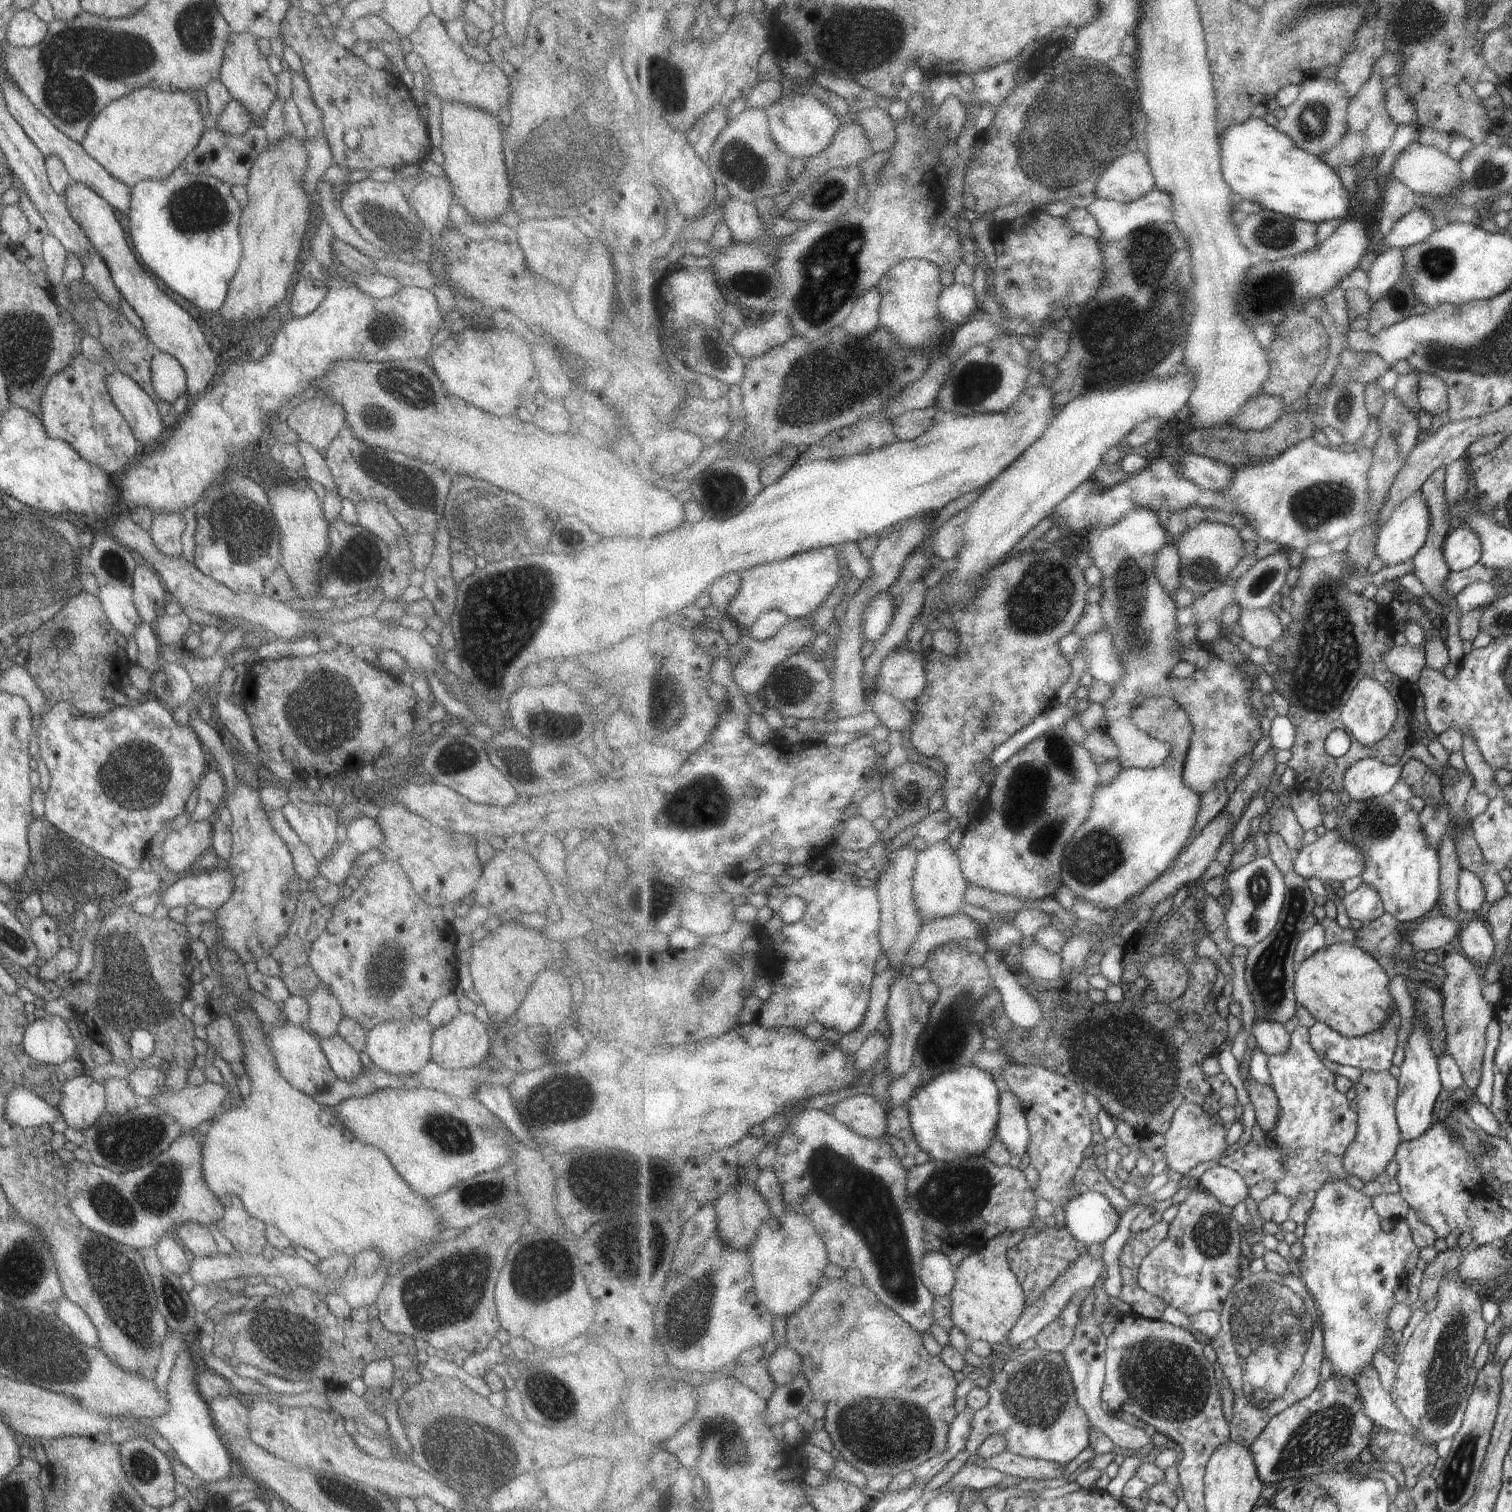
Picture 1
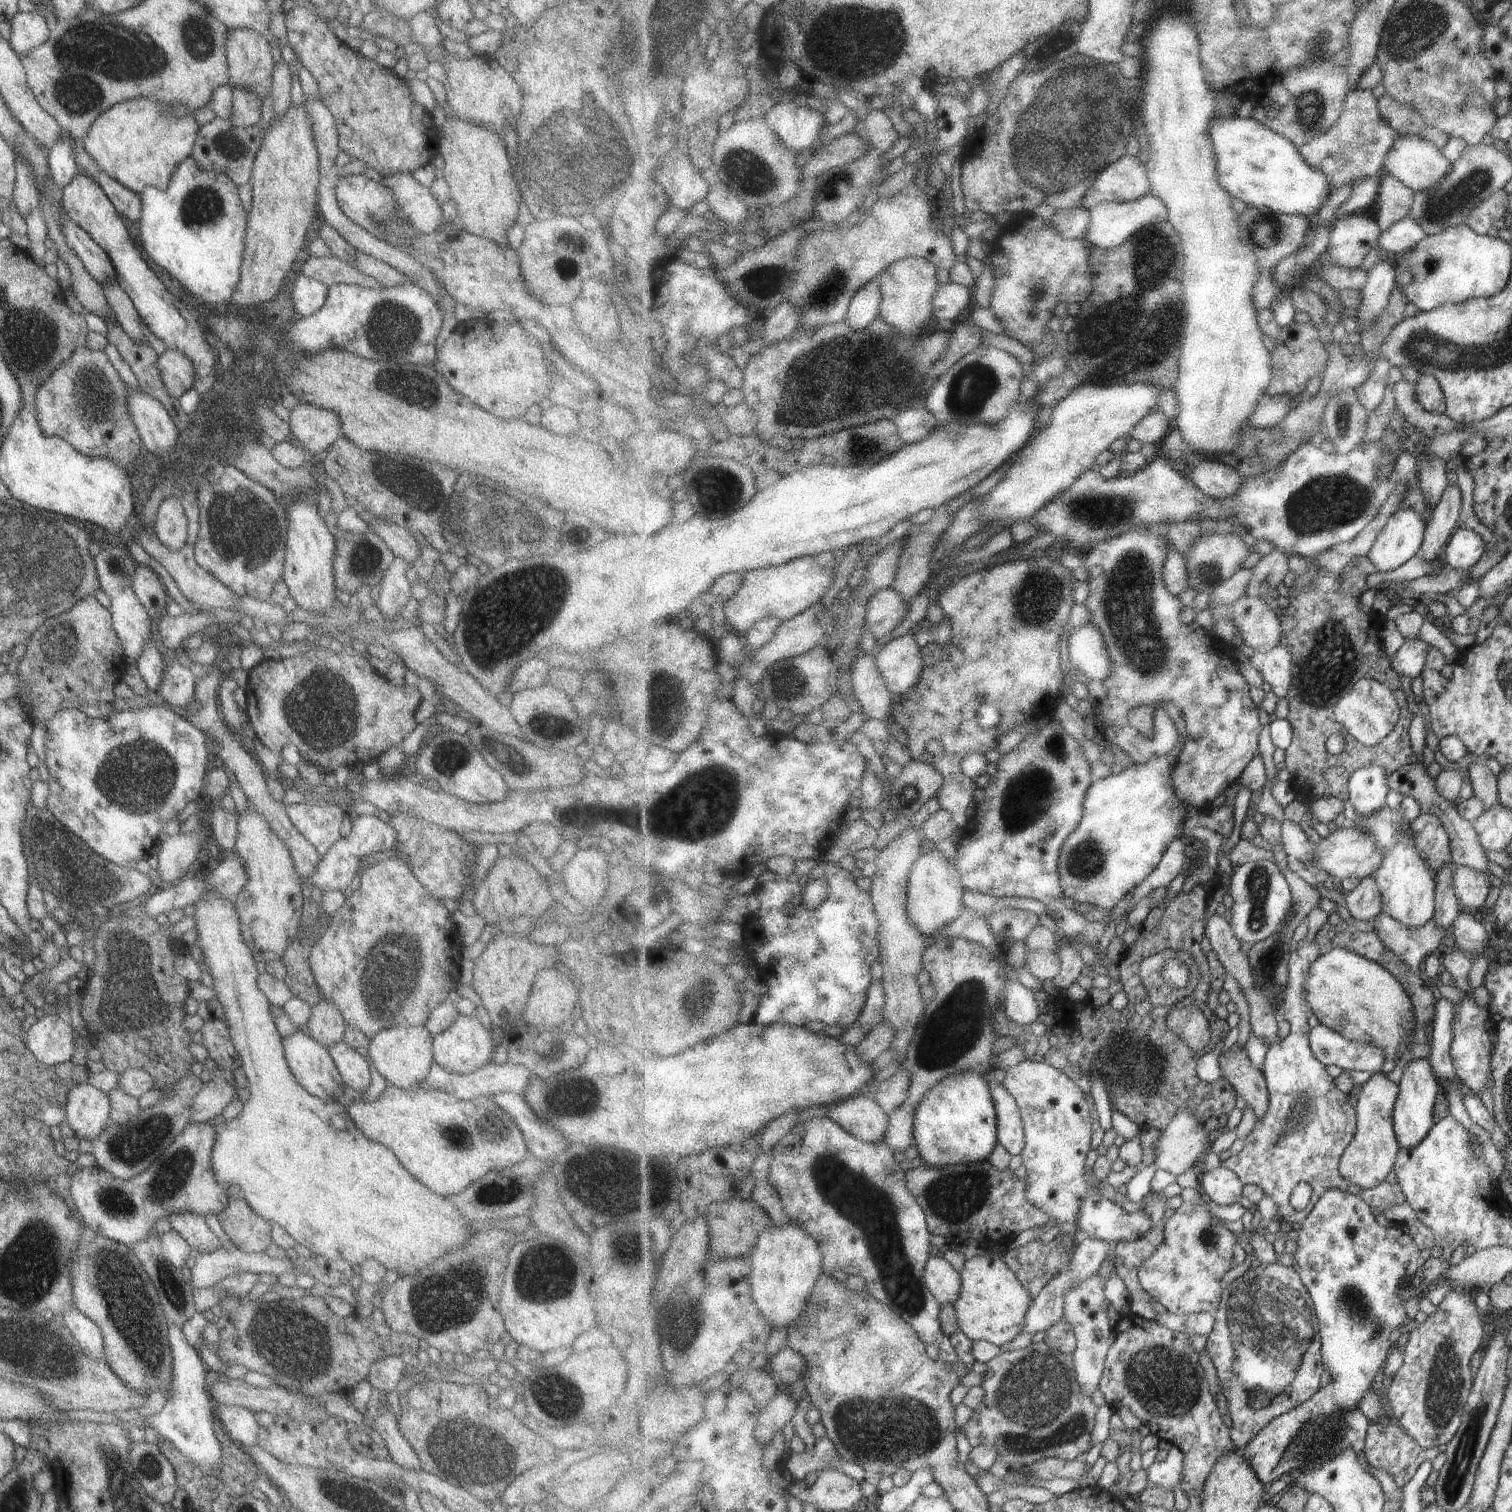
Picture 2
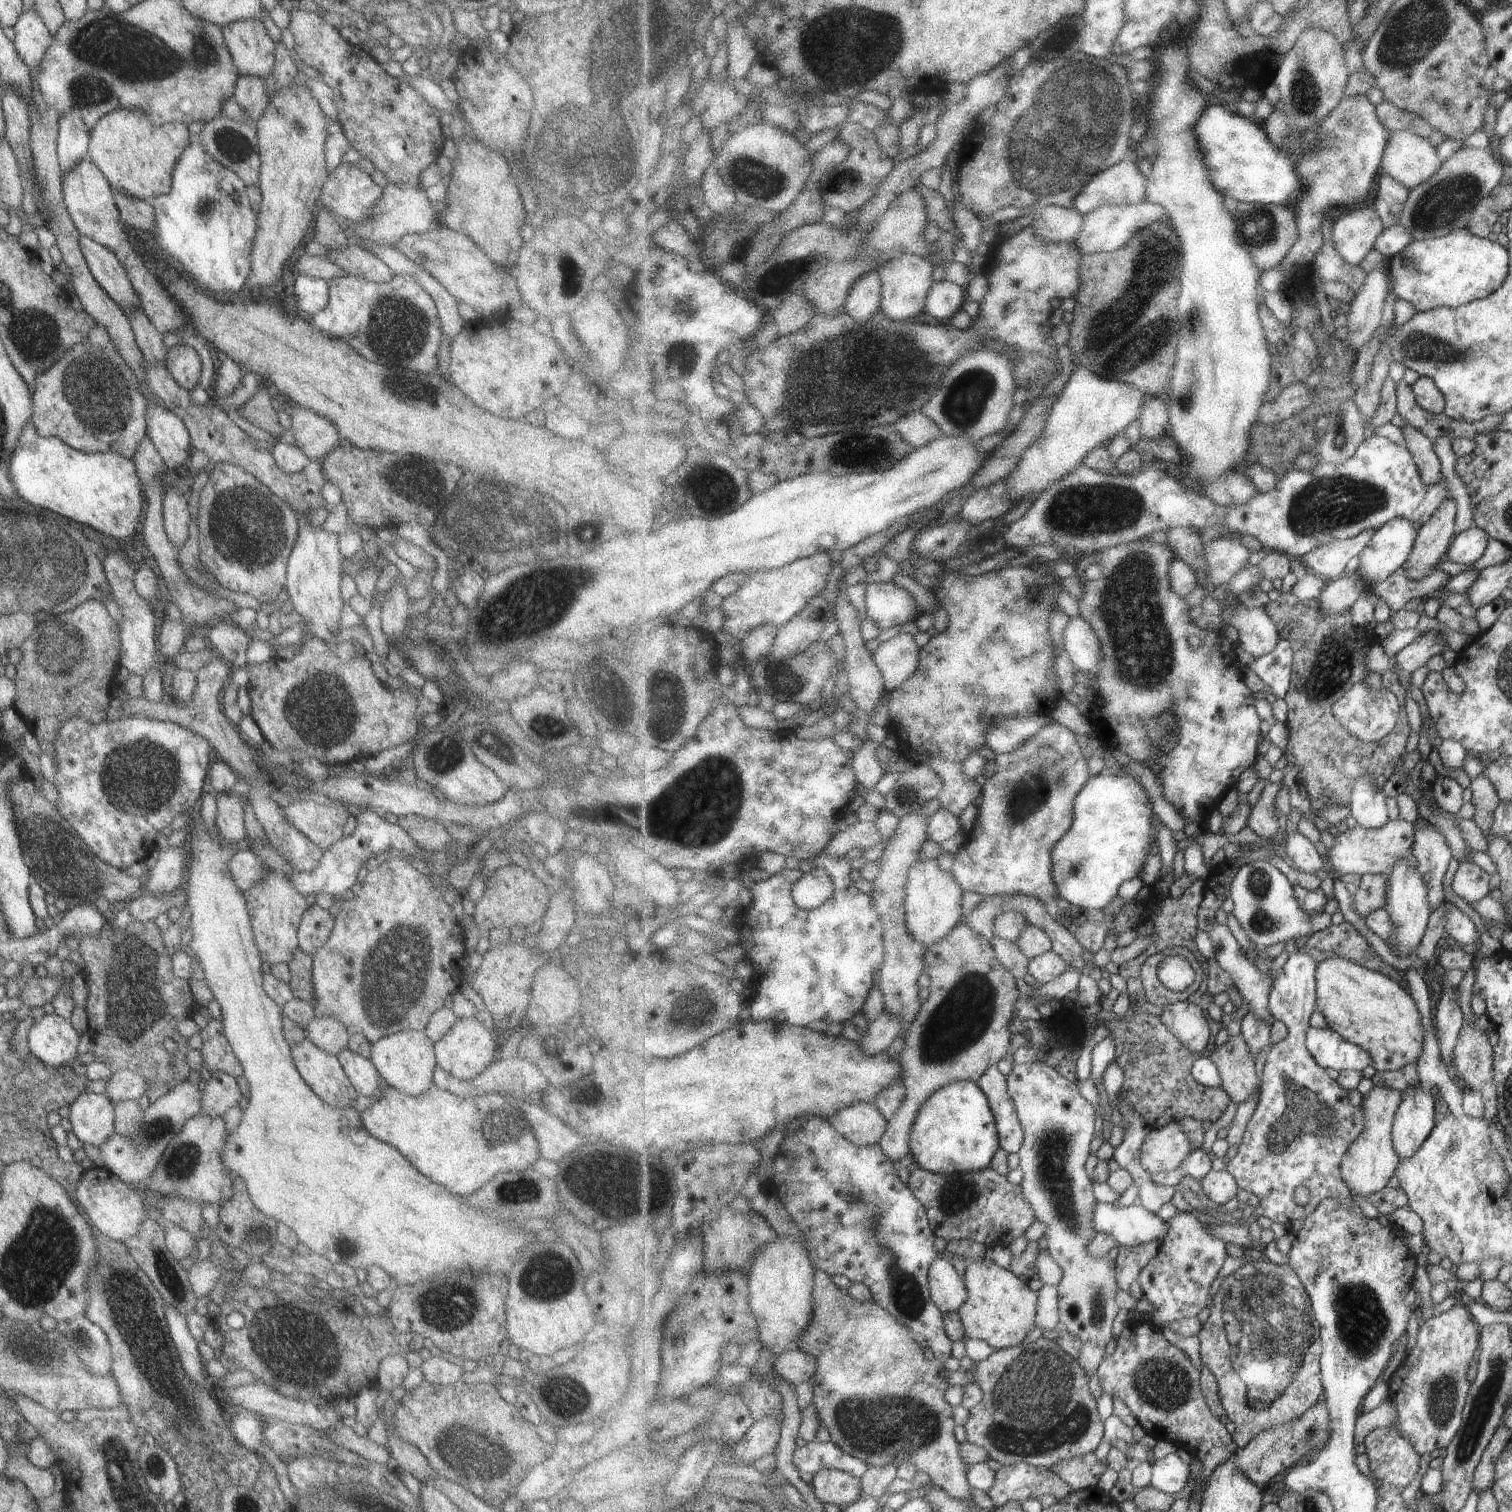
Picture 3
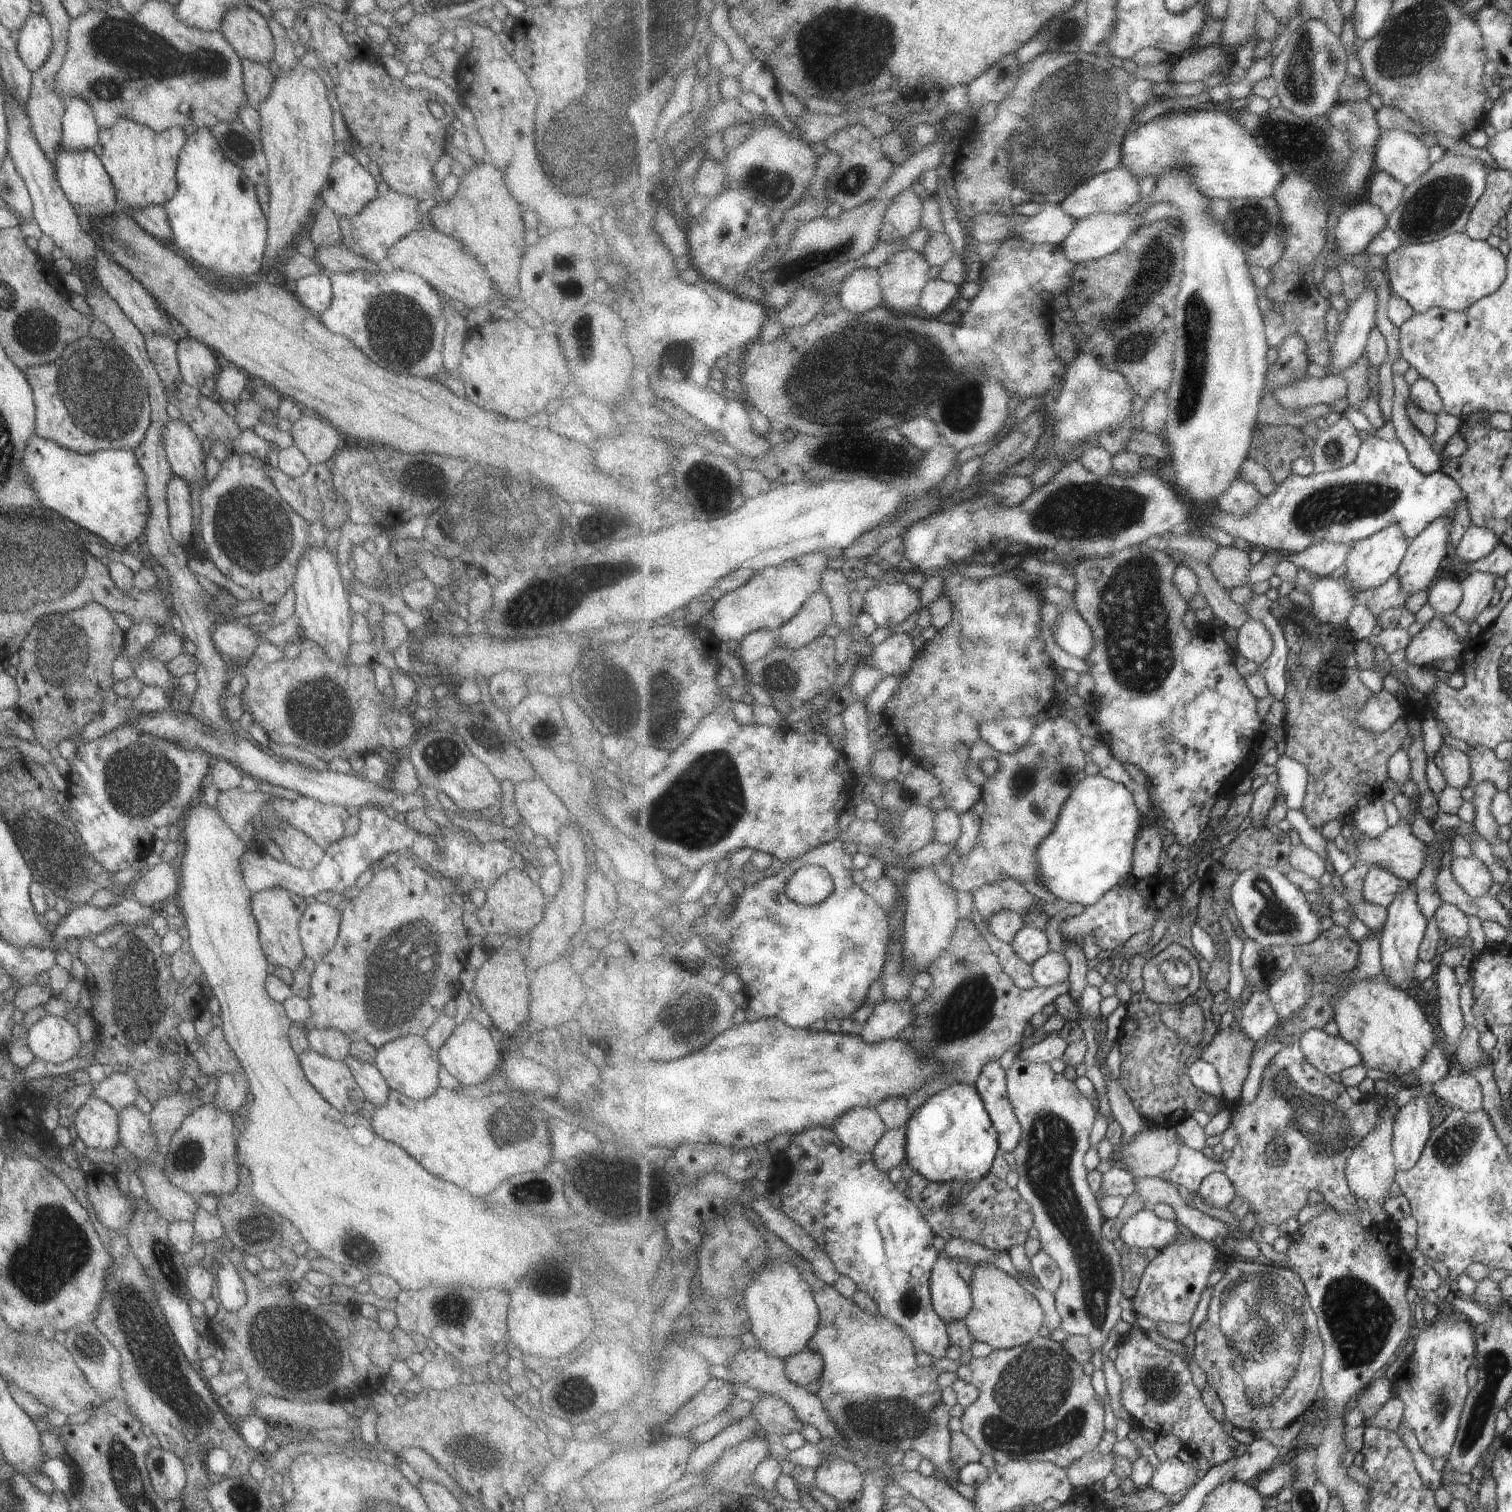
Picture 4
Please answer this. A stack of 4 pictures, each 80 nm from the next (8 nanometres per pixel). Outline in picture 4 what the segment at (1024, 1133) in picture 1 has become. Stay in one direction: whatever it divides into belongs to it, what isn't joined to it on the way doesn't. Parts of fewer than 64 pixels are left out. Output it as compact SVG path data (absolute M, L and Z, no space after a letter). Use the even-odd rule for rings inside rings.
M1001 1058L991 1060L984 1066L984 1071L981 1072L974 1087L985 1101L989 1116L992 1118L997 1132L1000 1132L999 1142L1001 1152L1014 1152L1020 1145L1020 1140L1023 1134L1022 1122L1017 1118L1015 1107L1010 1101L1008 1095L1008 1076L1006 1069L1001 1066Z

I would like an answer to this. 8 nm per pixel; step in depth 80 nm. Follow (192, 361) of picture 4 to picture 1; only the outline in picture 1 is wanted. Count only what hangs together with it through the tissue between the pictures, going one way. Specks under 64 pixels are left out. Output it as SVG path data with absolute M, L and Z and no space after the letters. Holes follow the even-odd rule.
M155 352L149 362L149 380L151 380L153 394L167 404L172 404L186 393L183 368L169 354Z

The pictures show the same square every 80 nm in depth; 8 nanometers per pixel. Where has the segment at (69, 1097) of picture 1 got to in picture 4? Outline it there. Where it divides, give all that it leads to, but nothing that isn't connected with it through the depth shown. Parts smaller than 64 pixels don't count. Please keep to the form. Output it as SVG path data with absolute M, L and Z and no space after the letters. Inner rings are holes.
M89 1096L69 1117L85 1147L111 1150L120 1142L118 1112L109 1103Z

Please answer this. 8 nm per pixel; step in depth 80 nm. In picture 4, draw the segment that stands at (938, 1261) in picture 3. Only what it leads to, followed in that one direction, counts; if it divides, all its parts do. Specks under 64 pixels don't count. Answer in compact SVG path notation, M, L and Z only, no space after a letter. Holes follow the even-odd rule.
M941 1254L929 1278L931 1306L947 1323L964 1321L974 1305L972 1288L955 1267L955 1260Z

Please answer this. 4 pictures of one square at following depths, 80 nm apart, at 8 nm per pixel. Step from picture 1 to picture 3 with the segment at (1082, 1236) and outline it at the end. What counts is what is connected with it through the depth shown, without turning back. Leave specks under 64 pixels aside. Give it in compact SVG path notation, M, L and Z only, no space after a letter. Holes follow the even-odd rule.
M1138 1202L1119 1209L1113 1203L1097 1203L1094 1213L1096 1231L1112 1234L1119 1245L1134 1247L1158 1240L1163 1242L1170 1229L1156 1213Z

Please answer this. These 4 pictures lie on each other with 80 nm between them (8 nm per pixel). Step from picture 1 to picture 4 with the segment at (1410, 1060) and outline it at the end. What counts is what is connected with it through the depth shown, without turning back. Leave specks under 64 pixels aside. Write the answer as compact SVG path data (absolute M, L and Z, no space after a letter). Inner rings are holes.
M1430 1095L1411 1100L1396 1114L1394 1124L1393 1148L1396 1167L1399 1171L1412 1169L1421 1158L1422 1152L1431 1138Z

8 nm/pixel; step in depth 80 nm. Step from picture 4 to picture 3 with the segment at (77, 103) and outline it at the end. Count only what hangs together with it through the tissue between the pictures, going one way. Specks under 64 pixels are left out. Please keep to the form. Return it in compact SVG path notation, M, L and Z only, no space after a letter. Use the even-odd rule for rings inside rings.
M69 110L58 120L56 159L61 175L82 158L90 141L90 130L81 120L78 110Z

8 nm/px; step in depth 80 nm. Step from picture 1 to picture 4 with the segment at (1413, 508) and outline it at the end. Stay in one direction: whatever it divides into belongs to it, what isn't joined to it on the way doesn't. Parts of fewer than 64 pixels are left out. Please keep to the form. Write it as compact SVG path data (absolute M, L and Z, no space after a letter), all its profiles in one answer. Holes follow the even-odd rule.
M1392 524L1368 539L1358 540L1352 544L1346 556L1347 570L1344 577L1353 583L1357 591L1370 591L1383 586L1400 570L1410 542L1411 539L1408 538L1400 524Z

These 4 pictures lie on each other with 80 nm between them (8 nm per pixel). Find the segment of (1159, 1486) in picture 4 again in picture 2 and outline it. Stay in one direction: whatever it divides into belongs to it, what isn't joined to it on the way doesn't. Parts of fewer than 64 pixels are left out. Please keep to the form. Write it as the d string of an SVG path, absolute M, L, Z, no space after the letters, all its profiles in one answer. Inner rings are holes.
M1170 1446L1169 1458L1165 1462L1155 1461L1148 1469L1150 1485L1163 1486L1169 1490L1182 1487L1183 1462L1185 1456L1179 1446Z

